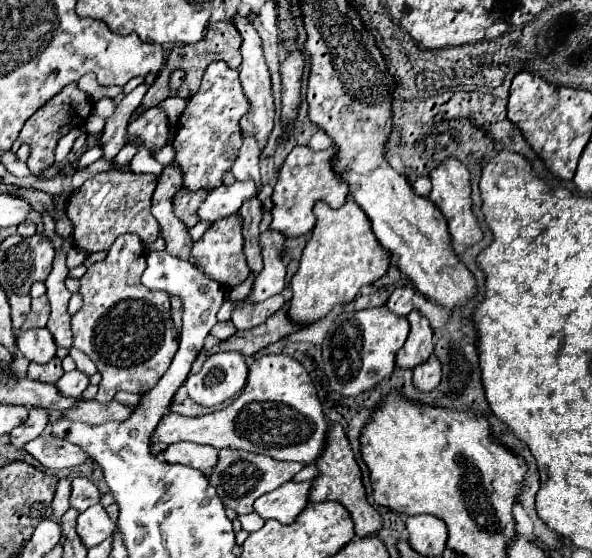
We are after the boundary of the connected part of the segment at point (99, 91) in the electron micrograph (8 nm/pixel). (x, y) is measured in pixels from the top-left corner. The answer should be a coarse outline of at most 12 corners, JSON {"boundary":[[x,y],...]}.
{"boundary":[[94,72],[84,74],[78,86],[94,100],[100,96],[116,98],[122,94],[120,86],[100,86]]}

